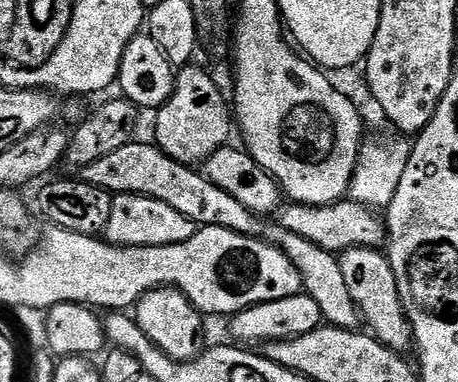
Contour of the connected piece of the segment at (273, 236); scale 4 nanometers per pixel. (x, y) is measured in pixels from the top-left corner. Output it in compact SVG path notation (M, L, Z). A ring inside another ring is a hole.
M135 139L129 145L120 147L120 151L112 151L112 155L104 155L104 159L96 159L96 163L88 163L88 167L80 170L80 177L89 185L100 187L112 195L131 193L141 197L160 199L160 203L168 203L168 207L176 207L176 211L180 211L180 215L188 215L188 219L192 219L192 223L196 227L203 225L224 227L228 231L236 231L245 237L256 237L259 241L267 241L280 251L284 251L284 255L288 255L288 259L292 259L294 266L301 271L302 288L309 297L316 299L325 324L334 325L338 329L357 330L359 328L358 308L356 303L352 303L352 291L348 291L348 283L344 283L344 271L340 271L340 260L335 254L324 251L324 247L316 247L316 243L303 239L301 235L296 235L293 231L288 231L286 227L279 225L277 220L267 219L265 216L248 211L248 207L244 207L244 203L239 203L233 195L228 195L228 191L216 187L216 183L208 180L205 172L189 165L182 165L169 158L156 144L145 145L141 139Z

